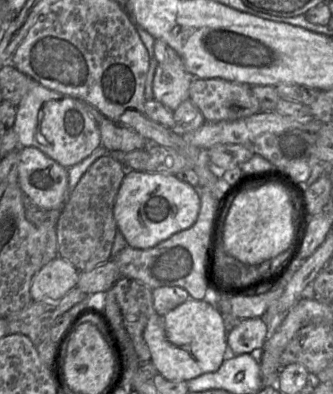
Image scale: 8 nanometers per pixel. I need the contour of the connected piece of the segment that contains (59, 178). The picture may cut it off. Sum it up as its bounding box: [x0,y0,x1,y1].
[17,147,69,210]

